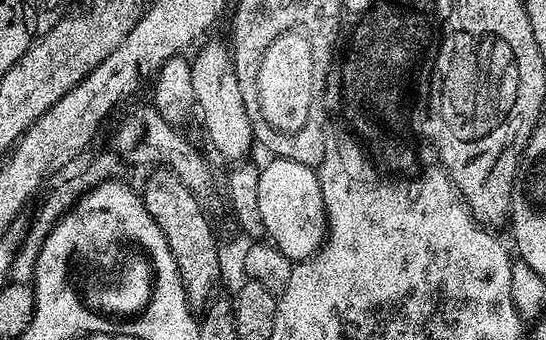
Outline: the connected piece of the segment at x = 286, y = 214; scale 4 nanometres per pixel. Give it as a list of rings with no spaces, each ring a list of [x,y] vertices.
[[[269,159],[267,166],[261,167],[260,176],[260,216],[266,225],[267,235],[290,234],[291,259],[311,258],[322,246],[328,233],[326,228],[326,209],[322,203],[322,180],[315,167],[296,164],[296,160]]]

